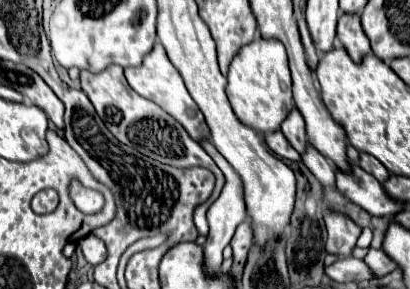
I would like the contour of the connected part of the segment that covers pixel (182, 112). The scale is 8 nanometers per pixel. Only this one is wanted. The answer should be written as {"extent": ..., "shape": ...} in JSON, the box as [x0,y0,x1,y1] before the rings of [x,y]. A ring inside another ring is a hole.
{"extent":[125,43,209,141],"shape":[[[155,43],[153,51],[143,59],[143,63],[139,67],[127,67],[125,73],[127,73],[127,81],[129,81],[133,91],[137,91],[139,95],[151,99],[161,109],[165,109],[171,117],[175,117],[195,141],[207,141],[209,139],[209,127],[207,127],[207,123],[203,119],[203,113],[199,111],[197,103],[191,99],[191,95],[189,95],[185,83],[183,83],[179,71],[169,61],[169,57],[163,51],[161,43]]]}

